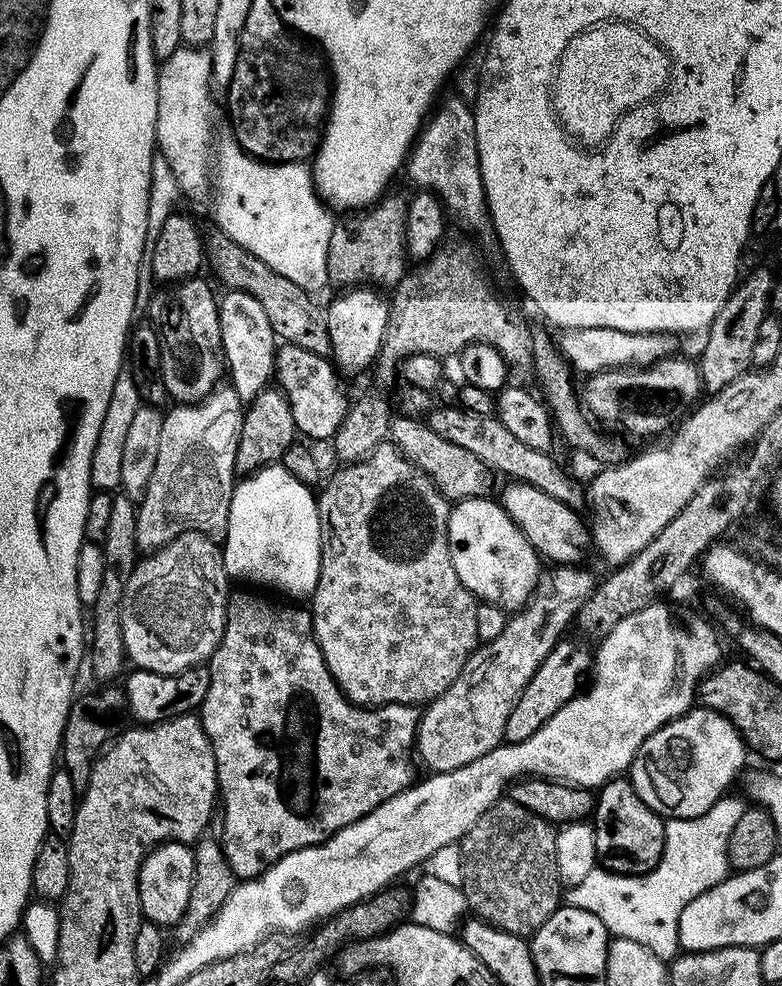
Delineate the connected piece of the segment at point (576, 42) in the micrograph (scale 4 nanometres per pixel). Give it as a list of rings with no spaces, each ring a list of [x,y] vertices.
[[[605,22],[570,38],[552,79],[552,108],[575,143],[599,146],[625,112],[665,91],[671,75],[672,61],[655,40],[634,24]]]

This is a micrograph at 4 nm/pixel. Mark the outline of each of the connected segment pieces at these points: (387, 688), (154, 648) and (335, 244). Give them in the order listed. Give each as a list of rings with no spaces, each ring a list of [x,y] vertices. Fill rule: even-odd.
[[[391,442],[380,444],[369,451],[364,459],[354,464],[344,464],[341,472],[332,476],[328,485],[323,485],[324,493],[319,493],[320,509],[320,577],[318,586],[310,597],[312,629],[316,635],[318,646],[324,655],[326,666],[336,680],[341,692],[349,700],[361,706],[379,706],[381,704],[414,704],[427,705],[442,695],[458,678],[462,666],[476,651],[480,635],[478,634],[477,597],[473,596],[458,578],[458,573],[450,562],[450,546],[448,545],[448,523],[452,513],[452,504],[436,489],[436,483],[430,479],[418,465],[410,462],[402,455],[400,449]]]
[[[183,533],[137,559],[134,574],[130,574],[130,582],[126,582],[126,594],[122,594],[120,621],[127,659],[131,663],[133,660],[136,668],[154,670],[158,674],[178,674],[211,660],[224,633],[224,615],[230,595],[228,584],[230,577],[224,569],[221,545],[202,533]]]
[[[384,196],[363,210],[345,215],[348,216],[345,220],[337,219],[332,225],[330,250],[326,258],[328,284],[336,290],[357,286],[375,286],[380,290],[396,288],[410,267],[406,250],[407,209],[405,197]]]

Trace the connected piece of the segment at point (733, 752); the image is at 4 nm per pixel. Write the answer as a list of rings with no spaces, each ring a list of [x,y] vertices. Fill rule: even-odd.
[[[724,716],[718,717],[718,724],[722,724],[722,726],[708,728],[708,732],[702,732],[698,738],[694,736],[694,740],[688,740],[688,744],[672,744],[668,748],[668,756],[662,762],[664,774],[656,780],[656,784],[652,784],[652,780],[650,780],[650,792],[646,792],[642,798],[642,802],[646,802],[646,806],[650,806],[658,815],[665,818],[698,818],[699,815],[710,810],[731,789],[728,787],[735,782],[736,775],[744,768],[746,745],[740,731]]]

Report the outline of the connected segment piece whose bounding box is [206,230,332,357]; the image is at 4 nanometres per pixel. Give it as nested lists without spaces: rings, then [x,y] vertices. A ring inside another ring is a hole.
[[[216,230],[213,233],[206,240],[206,264],[209,269],[212,267],[213,274],[225,284],[223,287],[229,292],[245,292],[250,294],[250,298],[256,299],[266,313],[274,334],[283,343],[302,346],[302,350],[310,350],[310,354],[331,357],[328,317],[312,301],[315,299],[307,290],[290,282],[290,278],[282,278],[278,270],[270,270],[270,266],[262,262],[262,258],[238,246],[238,242],[234,242],[225,232]]]

